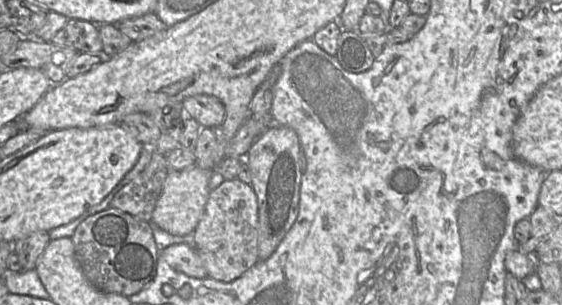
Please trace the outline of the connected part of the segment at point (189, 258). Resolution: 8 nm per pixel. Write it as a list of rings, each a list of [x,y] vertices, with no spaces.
[[[173,244],[160,252],[167,264],[174,270],[182,272],[189,277],[206,279],[207,270],[197,251],[187,244]]]

